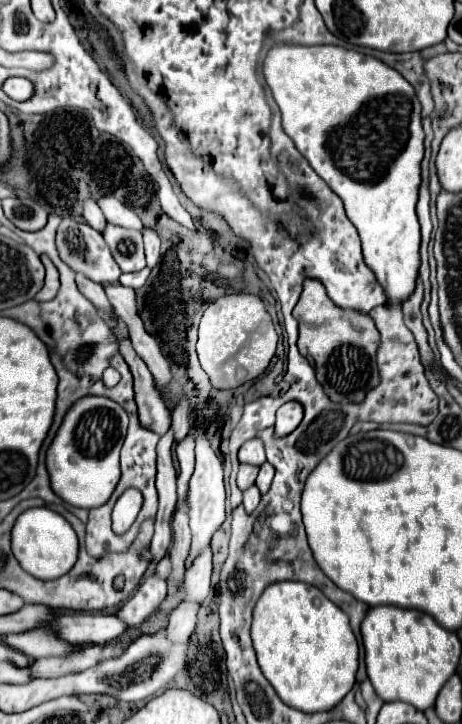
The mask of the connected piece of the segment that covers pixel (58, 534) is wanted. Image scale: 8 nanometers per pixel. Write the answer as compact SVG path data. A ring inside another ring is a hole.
M34 507L18 517L12 529L12 551L20 567L36 579L58 579L66 575L78 559L78 537L60 513L48 507Z

